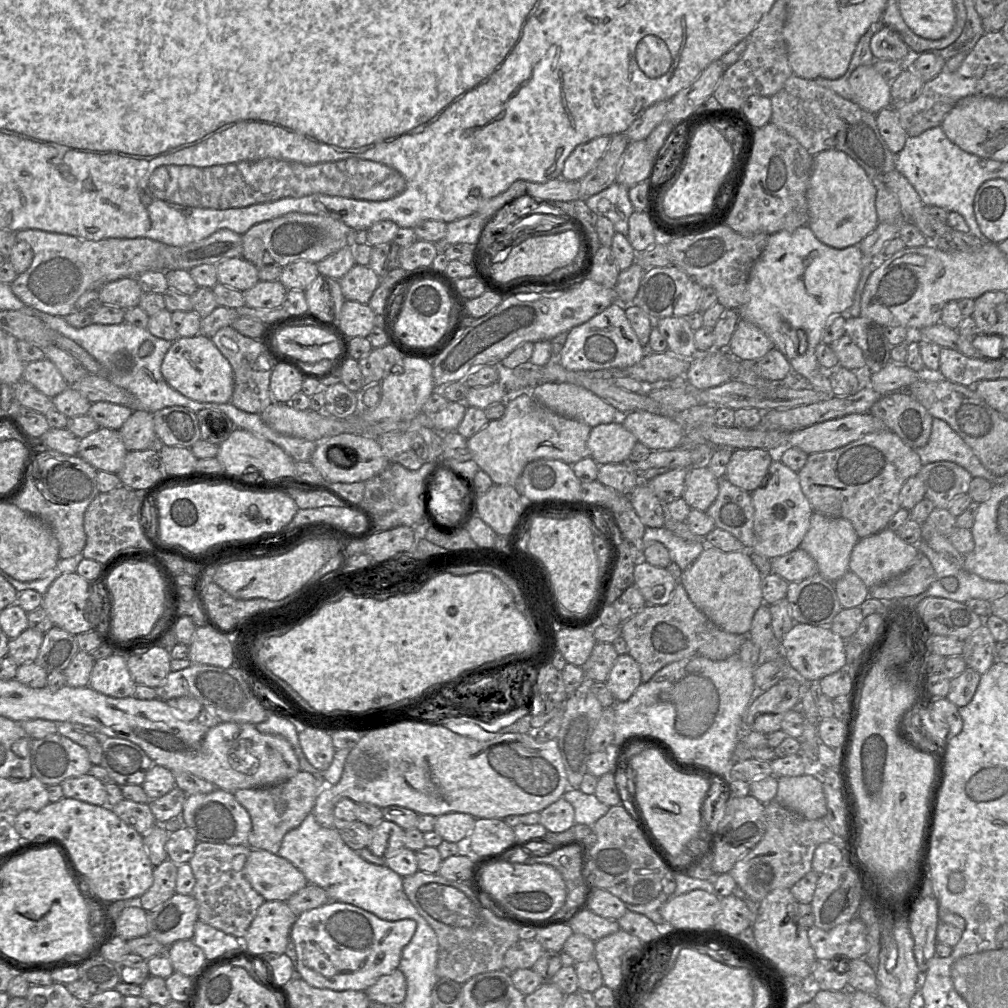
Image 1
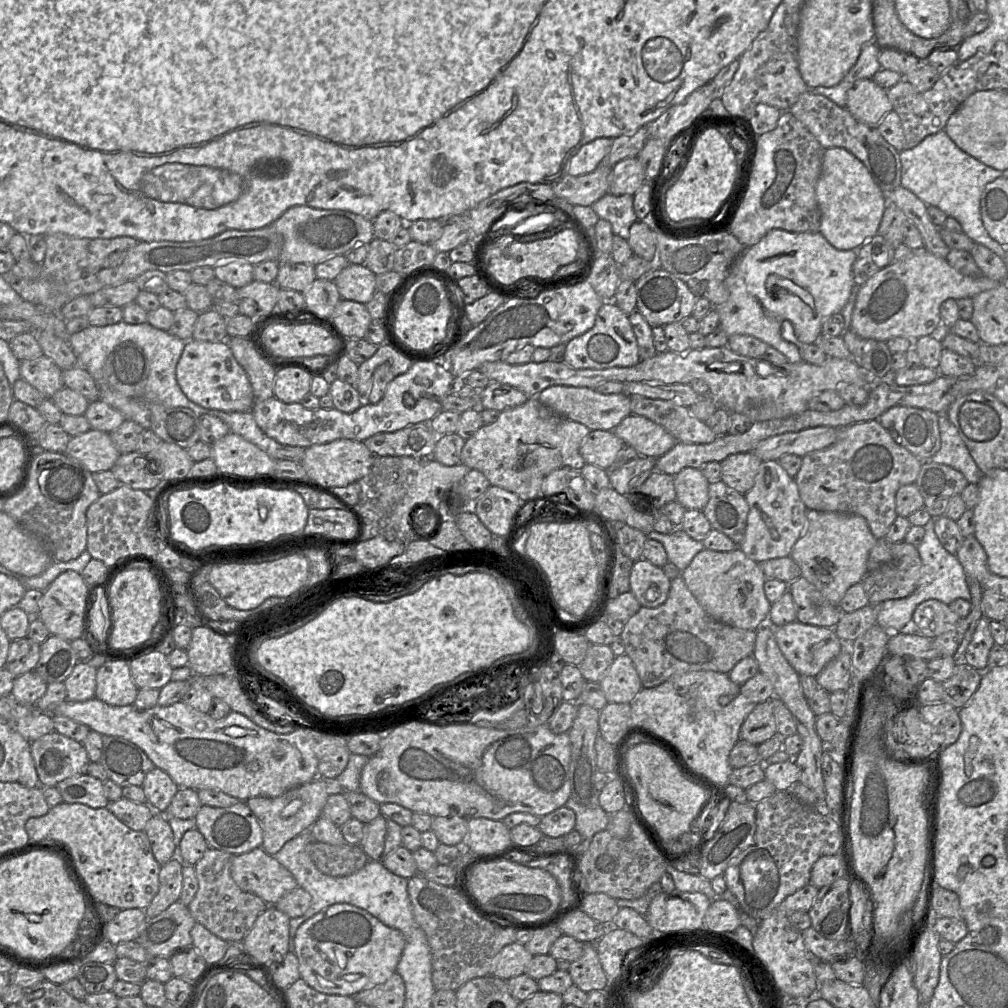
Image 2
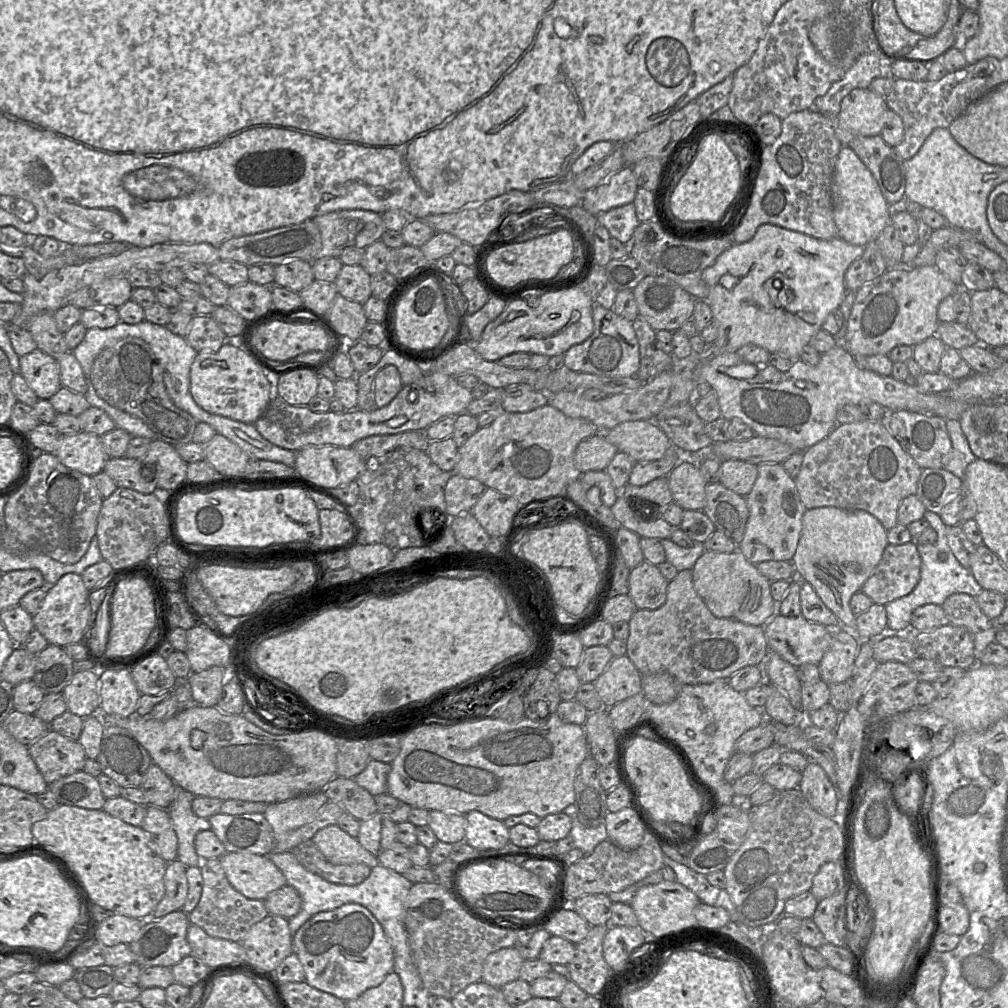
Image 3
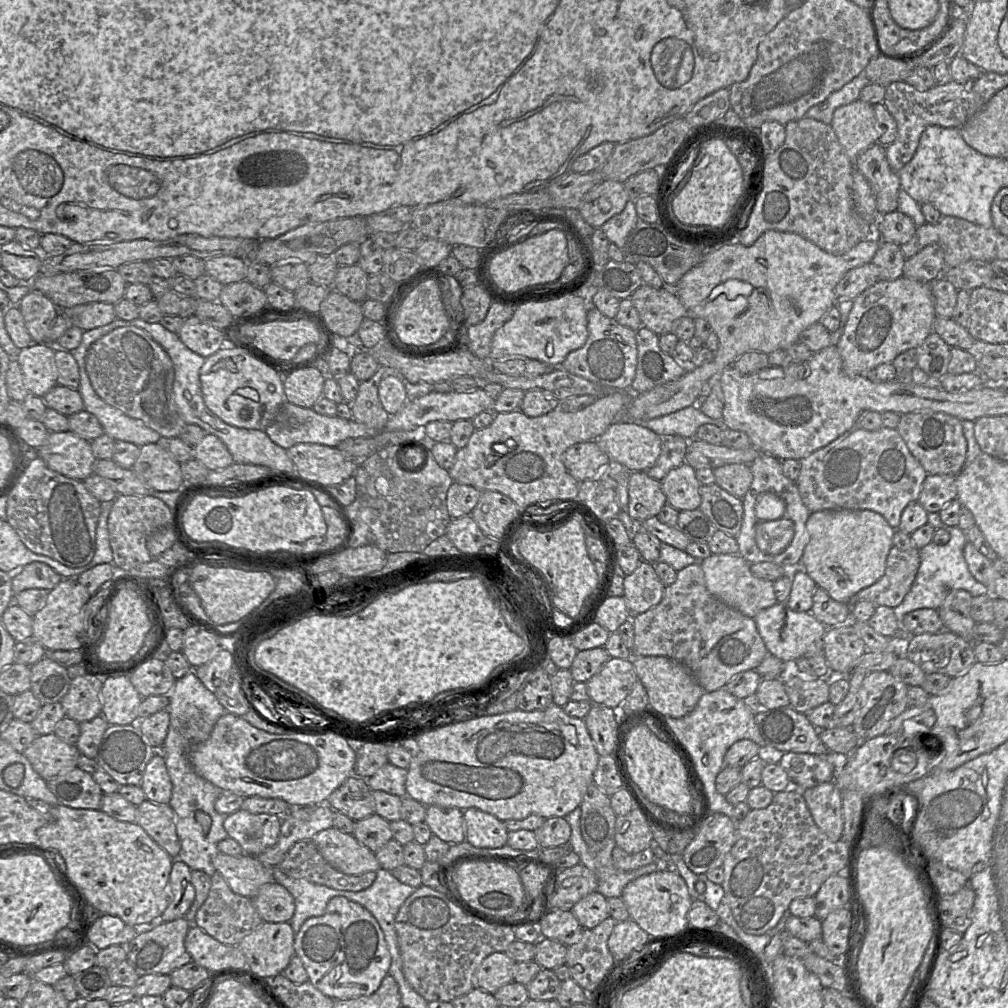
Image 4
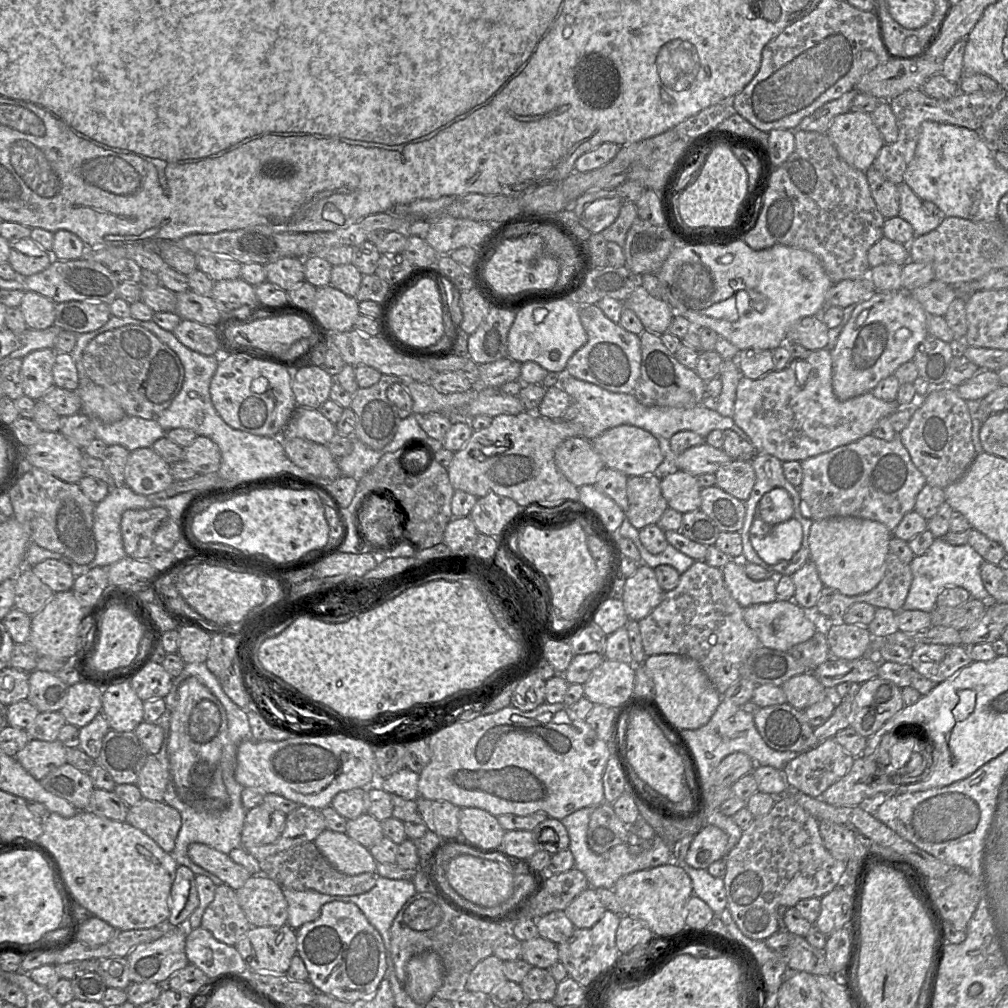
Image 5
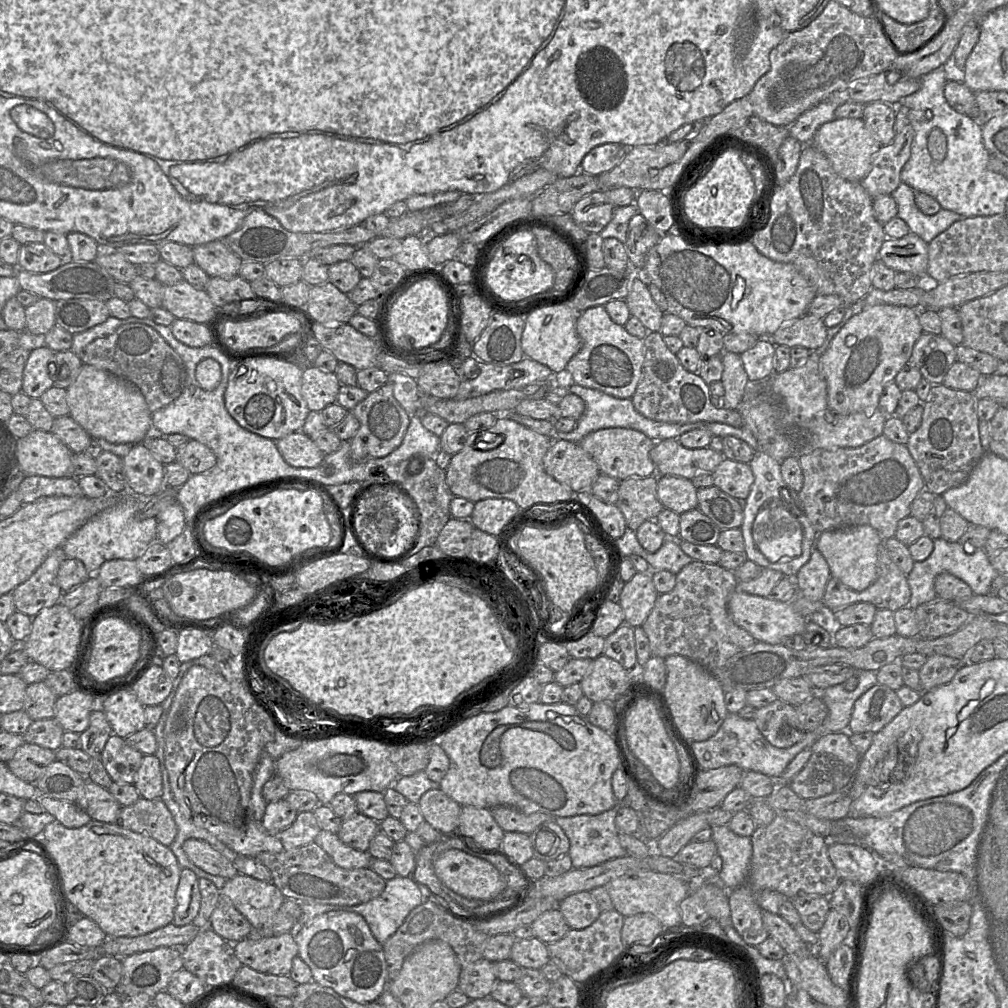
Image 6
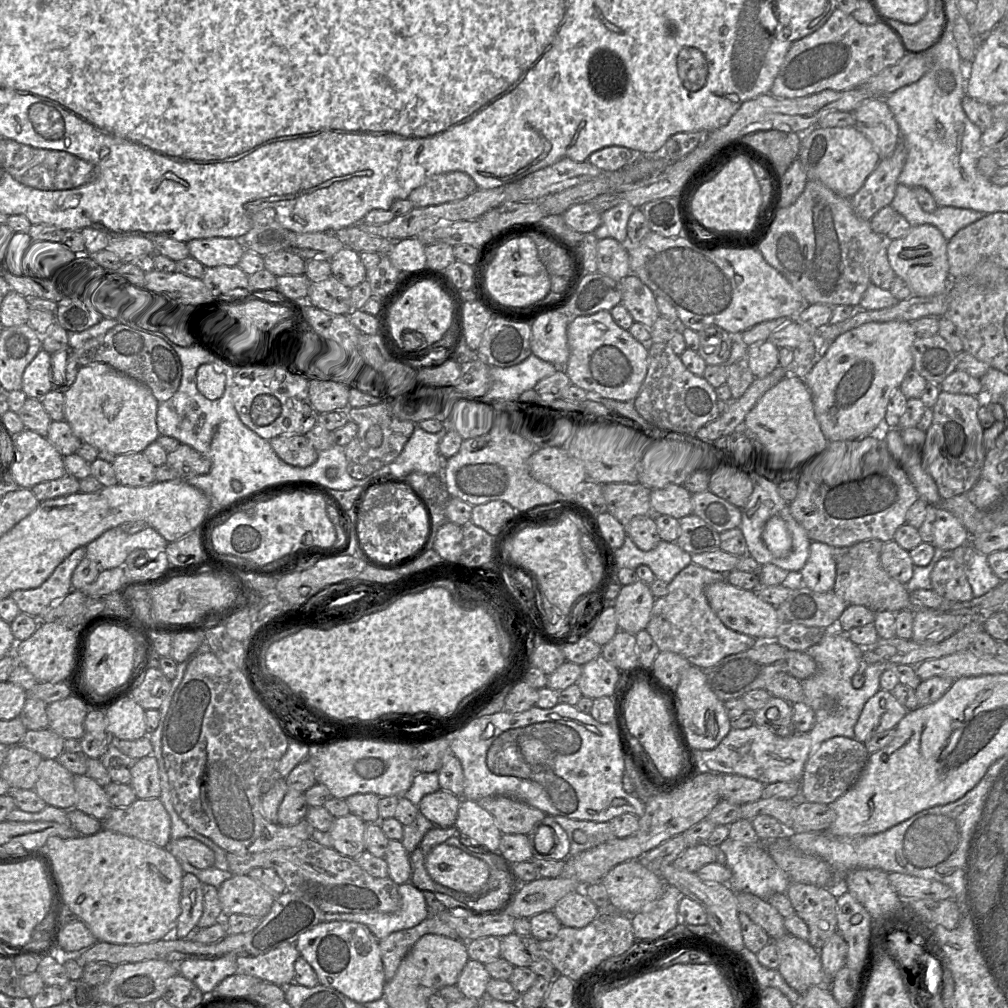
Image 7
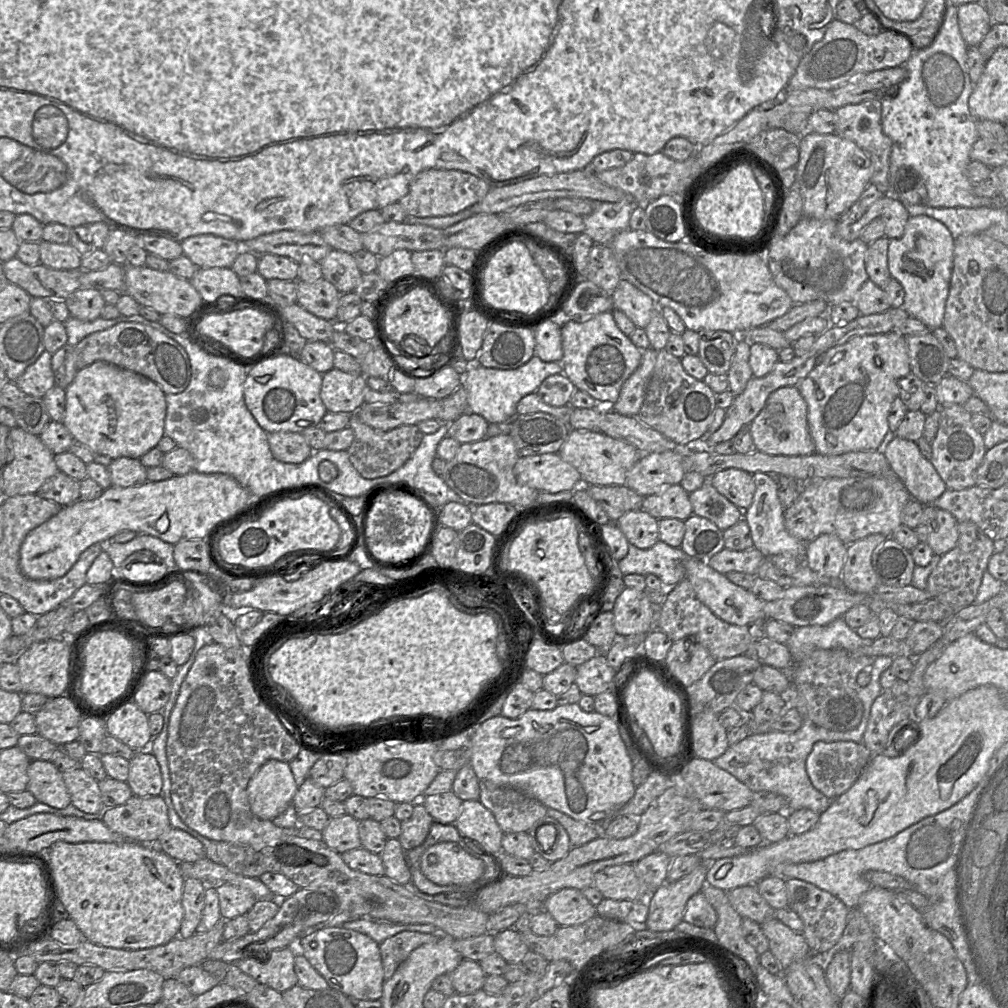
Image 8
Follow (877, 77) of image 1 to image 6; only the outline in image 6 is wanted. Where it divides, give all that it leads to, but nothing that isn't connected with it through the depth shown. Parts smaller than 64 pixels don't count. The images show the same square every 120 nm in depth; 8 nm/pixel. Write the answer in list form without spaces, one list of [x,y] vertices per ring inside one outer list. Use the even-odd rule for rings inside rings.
[[[862,118],[833,119],[817,129],[809,144],[827,157],[836,174],[851,182],[864,179],[882,146]]]

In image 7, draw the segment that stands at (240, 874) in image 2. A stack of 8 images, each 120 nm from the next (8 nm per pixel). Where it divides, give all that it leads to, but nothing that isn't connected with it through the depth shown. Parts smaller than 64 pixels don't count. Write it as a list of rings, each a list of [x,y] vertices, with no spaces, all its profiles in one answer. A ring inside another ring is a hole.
[[[194,838],[171,840],[168,849],[179,861],[187,861],[198,869],[215,866],[215,854],[211,848]]]

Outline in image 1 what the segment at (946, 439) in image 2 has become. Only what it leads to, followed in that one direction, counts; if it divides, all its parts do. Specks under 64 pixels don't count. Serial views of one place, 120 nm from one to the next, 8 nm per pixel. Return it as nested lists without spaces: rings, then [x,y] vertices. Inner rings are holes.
[[[933,418],[927,444],[915,451],[923,466],[938,461],[950,461],[962,466],[972,477],[982,477],[991,484],[996,484],[1004,478],[987,470],[970,446],[945,421],[938,418]]]

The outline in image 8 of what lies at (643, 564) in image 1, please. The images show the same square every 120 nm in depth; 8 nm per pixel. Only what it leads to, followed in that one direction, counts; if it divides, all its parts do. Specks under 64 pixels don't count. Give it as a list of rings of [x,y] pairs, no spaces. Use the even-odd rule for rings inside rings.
[[[625,587],[618,598],[616,599],[614,608],[612,610],[614,615],[614,628],[619,637],[644,637],[652,630],[658,630],[654,628],[654,612],[655,607],[650,602],[647,597],[647,590],[646,591],[638,591],[631,587]]]

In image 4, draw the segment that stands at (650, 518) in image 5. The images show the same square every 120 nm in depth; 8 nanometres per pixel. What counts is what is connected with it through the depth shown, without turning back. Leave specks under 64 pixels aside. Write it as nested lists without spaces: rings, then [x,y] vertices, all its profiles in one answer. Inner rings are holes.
[[[645,471],[631,472],[628,495],[626,512],[635,523],[657,516],[667,504],[661,481],[648,476]]]

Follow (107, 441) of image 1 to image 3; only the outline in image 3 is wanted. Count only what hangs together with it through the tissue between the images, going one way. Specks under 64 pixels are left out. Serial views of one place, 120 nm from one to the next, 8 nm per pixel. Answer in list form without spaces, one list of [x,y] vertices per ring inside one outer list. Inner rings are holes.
[[[85,431],[63,435],[55,455],[66,467],[93,476],[103,471],[108,460],[101,437]]]

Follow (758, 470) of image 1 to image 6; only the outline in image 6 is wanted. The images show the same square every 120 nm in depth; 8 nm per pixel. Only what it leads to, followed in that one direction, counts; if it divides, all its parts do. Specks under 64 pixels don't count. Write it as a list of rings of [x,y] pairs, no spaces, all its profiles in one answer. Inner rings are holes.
[[[724,458],[712,473],[714,486],[741,501],[747,499],[754,483],[754,474],[749,463]]]

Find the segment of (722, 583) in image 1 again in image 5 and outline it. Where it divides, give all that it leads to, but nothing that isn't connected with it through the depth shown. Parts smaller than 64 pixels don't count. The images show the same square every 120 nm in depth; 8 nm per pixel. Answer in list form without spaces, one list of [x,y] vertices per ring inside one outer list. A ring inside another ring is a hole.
[[[732,559],[721,568],[726,587],[738,604],[746,608],[777,601],[776,578],[778,576],[771,575],[765,580],[753,581],[744,570],[744,563]]]

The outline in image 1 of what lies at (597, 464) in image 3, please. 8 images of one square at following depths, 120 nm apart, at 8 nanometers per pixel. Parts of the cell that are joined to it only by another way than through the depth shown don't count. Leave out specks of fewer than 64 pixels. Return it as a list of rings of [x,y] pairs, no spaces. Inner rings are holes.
[[[620,416],[615,422],[593,427],[587,447],[597,464],[619,464],[628,462],[636,443],[636,437],[622,425]]]

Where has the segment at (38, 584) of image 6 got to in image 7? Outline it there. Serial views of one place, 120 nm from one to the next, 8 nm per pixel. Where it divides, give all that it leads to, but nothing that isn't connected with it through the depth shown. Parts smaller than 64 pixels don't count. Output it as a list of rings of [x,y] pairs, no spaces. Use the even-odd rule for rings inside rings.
[[[86,546],[75,549],[39,587],[16,590],[10,594],[19,610],[37,619],[72,589],[72,574],[86,557]]]

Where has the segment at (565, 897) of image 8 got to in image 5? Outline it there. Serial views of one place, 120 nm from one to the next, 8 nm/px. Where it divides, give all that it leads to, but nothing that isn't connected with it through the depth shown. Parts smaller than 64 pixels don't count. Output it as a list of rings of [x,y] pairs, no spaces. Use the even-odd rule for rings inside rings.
[[[589,887],[567,906],[564,913],[576,929],[585,929],[595,925],[605,911],[597,890]]]

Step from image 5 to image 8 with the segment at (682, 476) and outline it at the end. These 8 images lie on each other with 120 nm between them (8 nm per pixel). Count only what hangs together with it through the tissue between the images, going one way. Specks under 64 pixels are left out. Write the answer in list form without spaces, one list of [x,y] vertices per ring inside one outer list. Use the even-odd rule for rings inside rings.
[[[681,484],[667,486],[657,494],[644,497],[642,509],[658,520],[673,518],[685,521],[694,514],[689,493]]]

